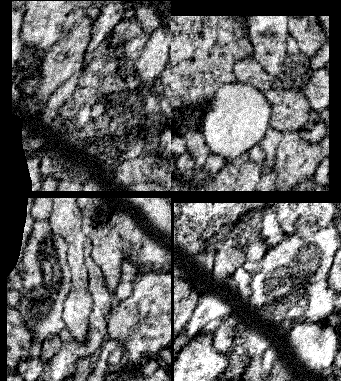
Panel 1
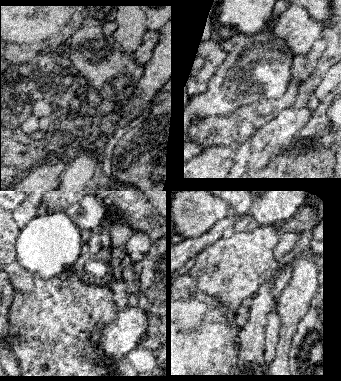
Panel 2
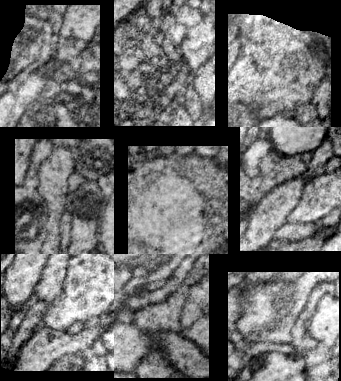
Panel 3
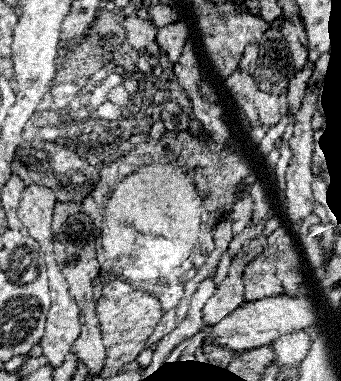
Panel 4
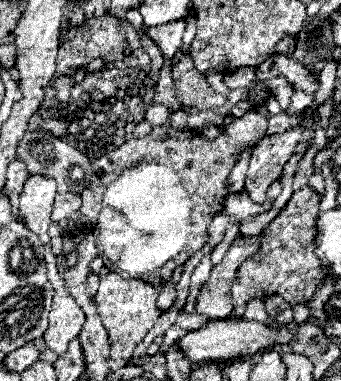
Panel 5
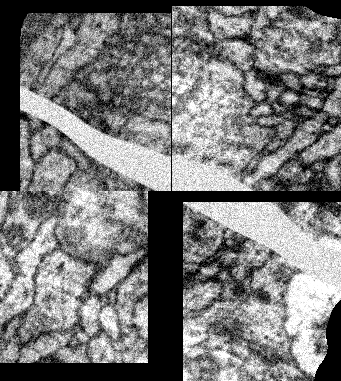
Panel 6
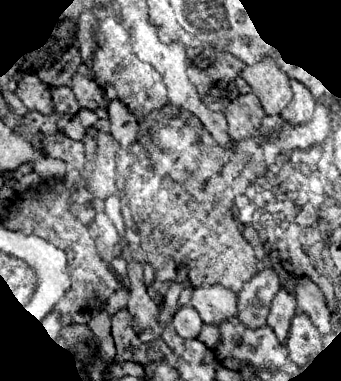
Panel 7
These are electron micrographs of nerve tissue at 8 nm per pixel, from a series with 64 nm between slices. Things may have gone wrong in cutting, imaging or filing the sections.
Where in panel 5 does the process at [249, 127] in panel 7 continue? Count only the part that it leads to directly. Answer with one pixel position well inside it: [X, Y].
[66, 203]

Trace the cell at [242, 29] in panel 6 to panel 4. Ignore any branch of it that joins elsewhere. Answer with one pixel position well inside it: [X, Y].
[172, 39]

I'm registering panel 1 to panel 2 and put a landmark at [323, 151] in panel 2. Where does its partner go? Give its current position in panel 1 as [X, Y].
[188, 240]

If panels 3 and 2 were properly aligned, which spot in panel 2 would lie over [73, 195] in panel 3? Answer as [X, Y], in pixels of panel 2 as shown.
[113, 13]

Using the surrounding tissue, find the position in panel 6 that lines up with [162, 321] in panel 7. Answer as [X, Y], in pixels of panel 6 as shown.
[299, 117]

